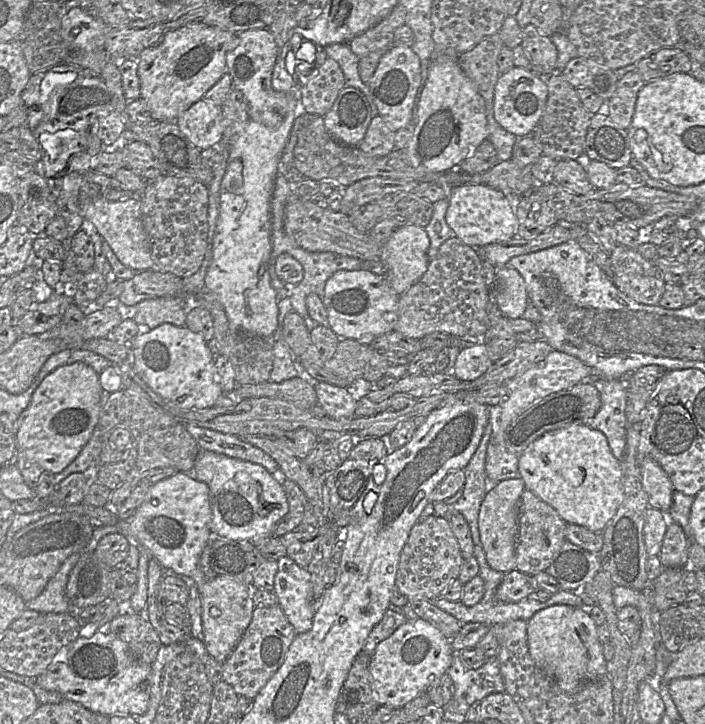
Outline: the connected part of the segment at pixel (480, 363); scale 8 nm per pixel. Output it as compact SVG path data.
M476 342L459 352L454 376L462 381L473 381L482 376L492 364L484 343Z

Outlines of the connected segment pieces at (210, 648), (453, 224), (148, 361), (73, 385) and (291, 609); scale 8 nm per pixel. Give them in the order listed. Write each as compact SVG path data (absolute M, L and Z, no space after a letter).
M216 575L198 585L202 608L204 644L211 657L224 663L242 634L248 627L255 605L252 600L253 586L247 586L233 578Z
M466 184L448 190L446 223L466 245L479 249L491 243L508 241L516 236L518 220L515 205L501 191L482 184Z
M163 323L143 335L136 335L129 343L133 367L144 382L157 394L183 409L205 409L216 405L217 399L224 393L217 380L215 359L201 335L186 326Z
M75 362L57 368L43 379L29 406L18 417L19 453L46 472L62 472L90 440L101 416L105 396L99 375L89 365Z
M293 562L278 570L274 593L277 604L283 610L297 634L312 627L316 610L311 586L311 576L306 568Z

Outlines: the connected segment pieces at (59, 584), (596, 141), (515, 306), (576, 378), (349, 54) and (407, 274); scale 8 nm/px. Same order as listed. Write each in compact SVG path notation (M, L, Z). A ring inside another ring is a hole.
M74 553L66 559L58 572L49 580L42 593L26 602L28 609L36 610L42 614L67 612L77 619L77 611L81 608L74 606L68 600L66 585L71 570L81 559L81 554Z
M597 111L590 120L584 153L590 160L603 162L614 169L630 165L633 156L627 131Z
M510 267L497 268L494 290L495 303L500 312L510 319L522 318L529 298L524 279Z
M553 349L543 361L522 374L518 374L504 384L506 387L506 399L499 404L501 407L501 416L499 418L498 432L493 442L505 444L505 432L507 428L530 405L587 379L598 379L591 367L574 356Z
M347 43L331 44L324 47L328 57L335 60L341 67L346 86L360 90L366 97L371 109L372 118L378 115L371 90L359 76L359 58L352 52Z
M408 225L397 228L382 244L381 261L387 267L387 281L401 296L426 273L430 239L424 228Z

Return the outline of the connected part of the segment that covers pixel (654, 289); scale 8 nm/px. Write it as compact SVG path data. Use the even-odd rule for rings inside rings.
M620 244L609 256L614 285L638 303L658 305L666 282L654 262L646 260L635 249Z

